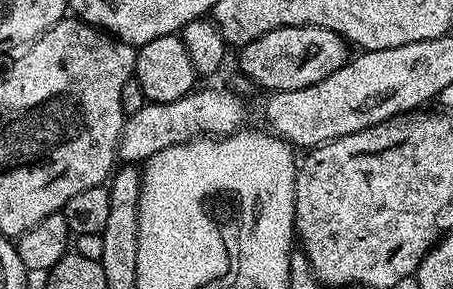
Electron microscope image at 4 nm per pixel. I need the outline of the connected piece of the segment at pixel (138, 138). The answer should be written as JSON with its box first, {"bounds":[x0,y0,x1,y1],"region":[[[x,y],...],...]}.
{"bounds":[116,86,248,166],"region":[[[200,86],[174,102],[145,102],[136,114],[125,119],[116,150],[125,165],[136,166],[158,154],[158,150],[185,144],[187,140],[232,136],[247,125],[247,120],[248,108],[242,97],[224,88]]]}

